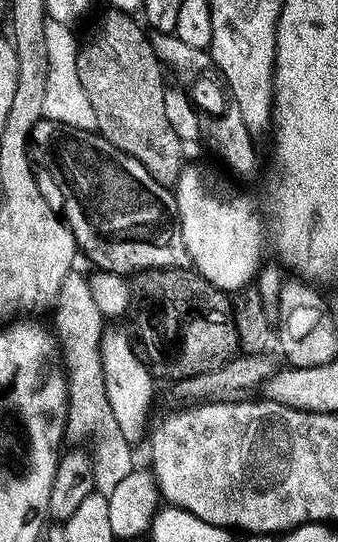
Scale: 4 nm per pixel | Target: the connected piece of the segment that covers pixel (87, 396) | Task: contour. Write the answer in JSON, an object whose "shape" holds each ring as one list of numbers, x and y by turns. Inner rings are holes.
{"shape":[[71,270,64,278,64,283,60,286,60,294,58,300,54,303,52,309,52,317,54,316,54,324,52,323,52,331,62,349,62,362,66,369,66,431,64,433,67,441,73,442,75,445,82,446,87,442,85,440,91,440,94,443,92,447,92,459,94,462,94,487,97,491,101,492,103,496,107,497,112,494,112,490,116,490,116,485,119,484,124,478,128,478,128,474,132,474,136,471,136,464,134,464,134,452,135,449,124,438,124,434,120,434,120,426,116,426,116,418,112,418,112,406,108,406,108,390,104,390,104,366,102,365,102,359,100,358,100,342,102,341,102,334,104,331,104,317,101,310,96,306,95,299,92,298,92,290,90,289,89,281,84,275,81,276,78,270]]}

